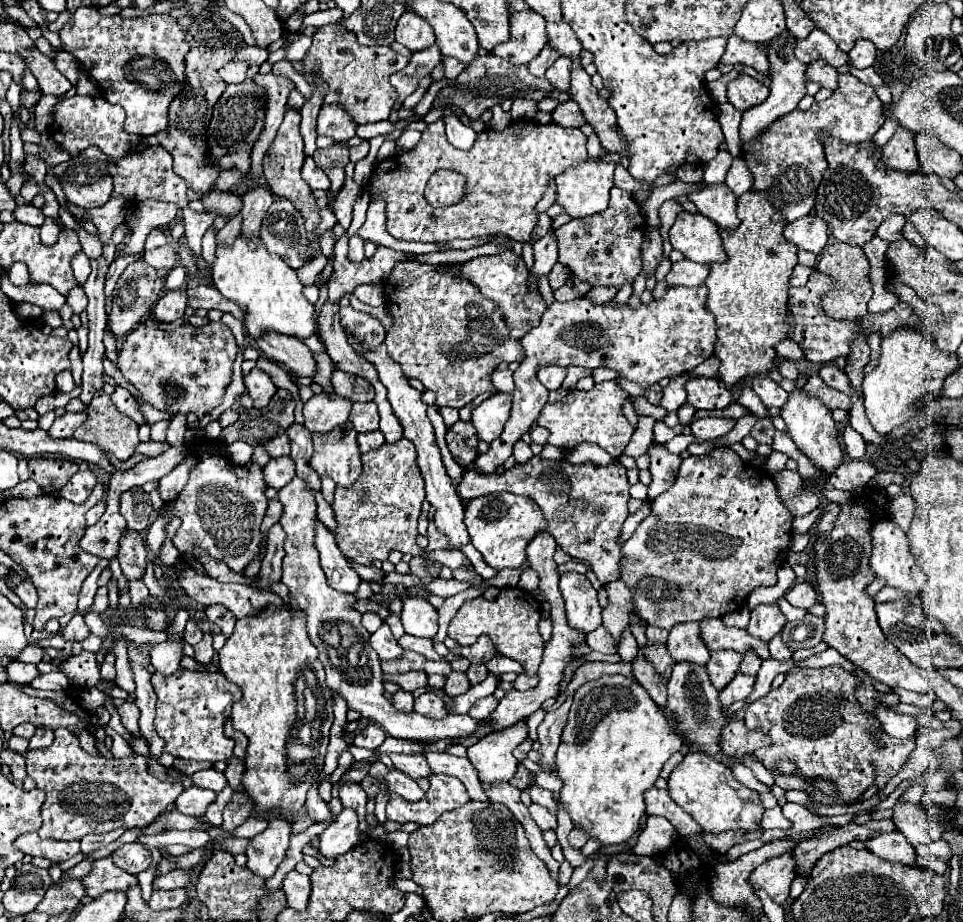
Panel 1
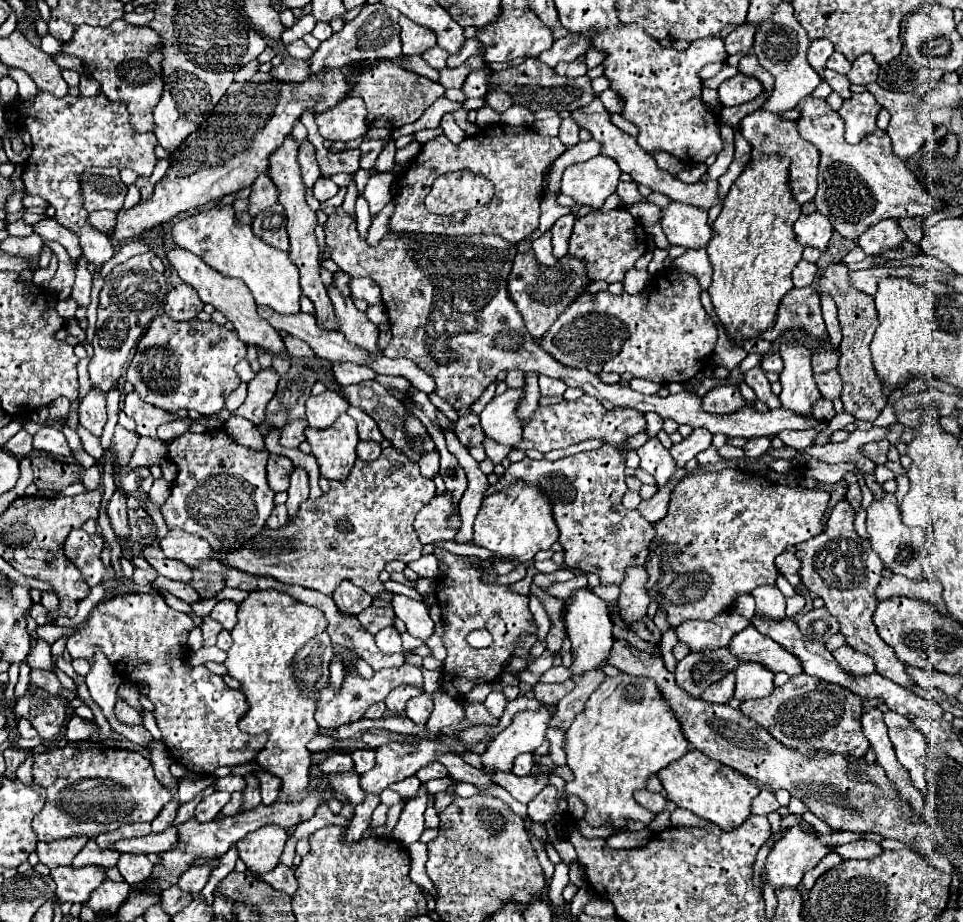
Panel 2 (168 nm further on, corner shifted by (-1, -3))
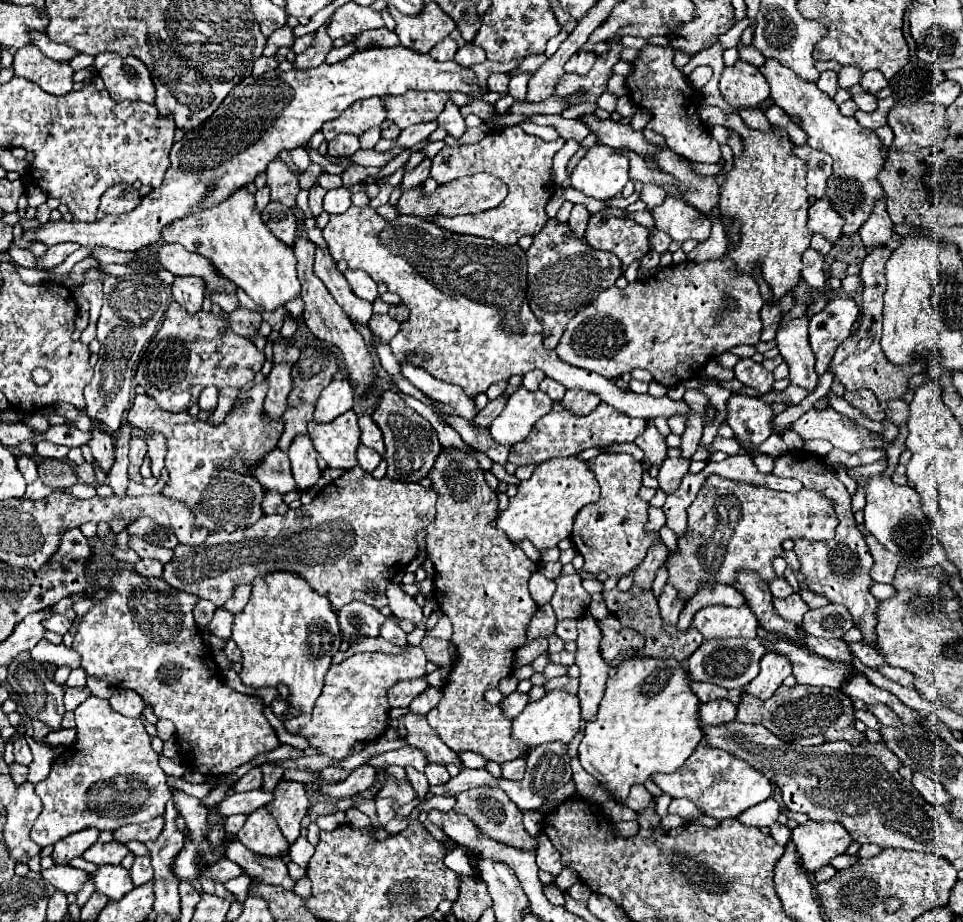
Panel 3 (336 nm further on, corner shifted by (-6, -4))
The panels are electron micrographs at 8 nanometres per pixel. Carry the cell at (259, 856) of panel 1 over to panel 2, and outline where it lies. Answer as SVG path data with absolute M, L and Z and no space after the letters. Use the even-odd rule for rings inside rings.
M269 824L243 836L235 844L235 848L239 852L239 858L247 864L247 870L253 874L261 874L273 870L279 864L285 842L287 832L275 824Z

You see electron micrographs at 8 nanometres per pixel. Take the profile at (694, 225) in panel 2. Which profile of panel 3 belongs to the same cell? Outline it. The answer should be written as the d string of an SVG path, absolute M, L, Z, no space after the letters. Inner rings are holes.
M666 197L660 207L652 209L656 229L668 233L674 241L706 241L710 237L710 219L690 203Z

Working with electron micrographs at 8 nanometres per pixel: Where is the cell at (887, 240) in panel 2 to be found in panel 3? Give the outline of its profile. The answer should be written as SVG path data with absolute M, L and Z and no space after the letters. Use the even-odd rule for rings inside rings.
M878 201L870 219L860 227L860 237L868 247L886 245L888 239L894 235L894 223L886 211L886 203Z

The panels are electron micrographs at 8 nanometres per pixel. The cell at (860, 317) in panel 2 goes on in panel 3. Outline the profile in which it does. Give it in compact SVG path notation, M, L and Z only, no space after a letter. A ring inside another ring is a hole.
M862 389L862 391L846 391L844 393L844 399L850 403L850 405L854 405L854 407L858 407L860 411L864 411L870 419L874 419L874 421L882 421L882 419L886 419L886 415L884 415L884 411L880 411L880 403L878 403L878 399L872 395L872 391L868 391L868 389Z

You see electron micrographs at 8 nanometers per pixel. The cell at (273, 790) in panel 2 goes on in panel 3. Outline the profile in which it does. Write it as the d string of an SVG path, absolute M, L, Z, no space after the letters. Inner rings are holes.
M280 781L274 789L274 801L268 803L266 809L278 819L284 837L294 843L294 839L300 835L300 821L308 809L304 785L296 781Z

